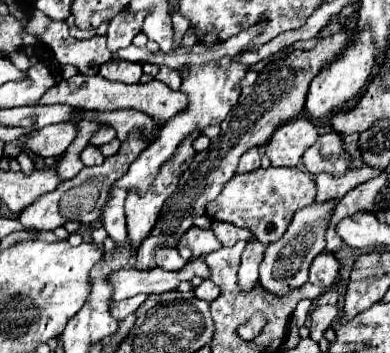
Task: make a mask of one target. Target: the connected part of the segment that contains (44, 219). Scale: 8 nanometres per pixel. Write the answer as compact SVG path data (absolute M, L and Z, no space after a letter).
M83 169L77 177L61 183L55 191L39 197L33 205L29 205L27 209L23 209L23 211L19 213L19 223L21 223L25 229L37 229L37 231L43 231L43 229L45 229L45 231L53 231L53 229L57 229L57 227L65 225L69 219L61 215L61 211L59 211L59 201L61 201L61 197L63 197L65 191L69 191L73 185L79 185L81 179L85 179L85 177L89 177L87 169Z

